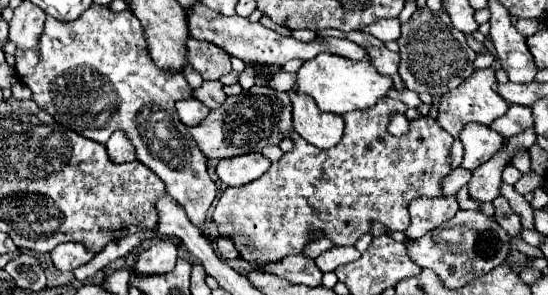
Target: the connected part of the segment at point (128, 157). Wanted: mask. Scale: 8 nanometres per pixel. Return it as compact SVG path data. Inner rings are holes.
M114 131L106 143L106 149L108 149L108 157L114 163L128 163L136 159L136 149L132 149L132 141L128 141L126 133Z

